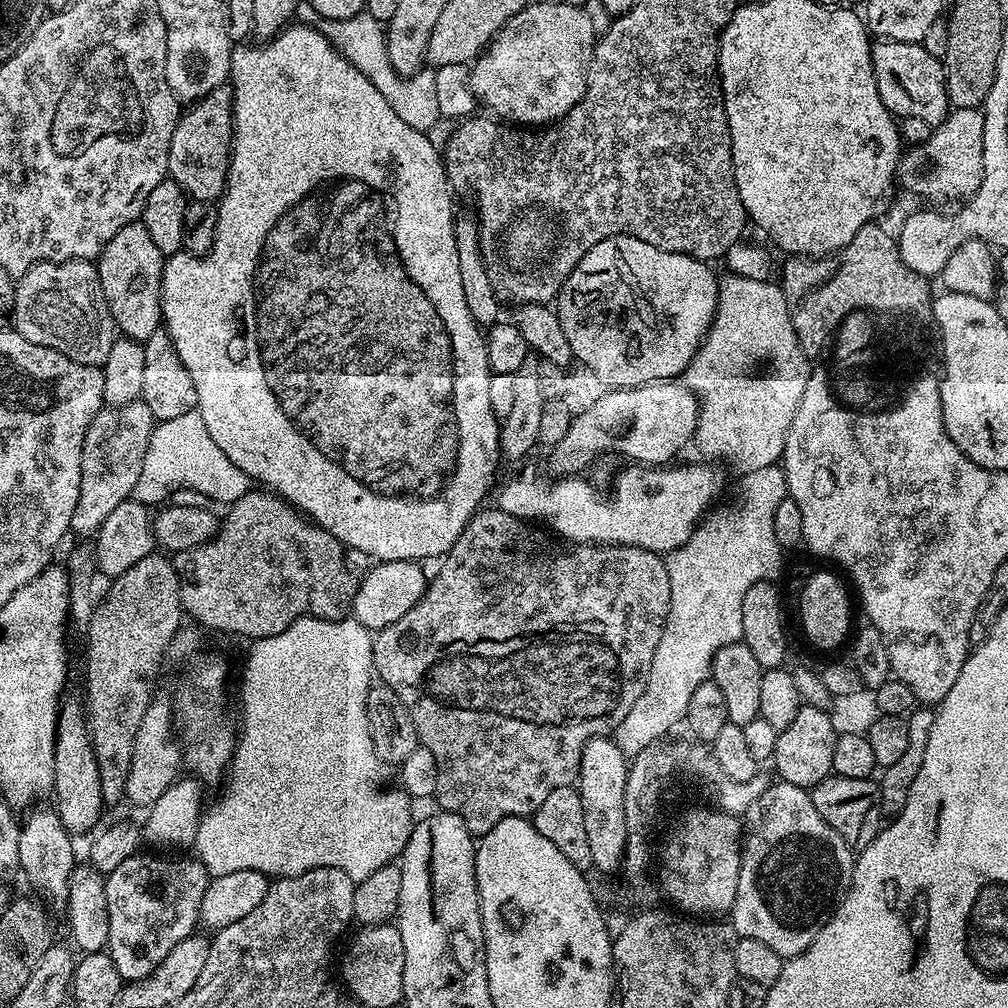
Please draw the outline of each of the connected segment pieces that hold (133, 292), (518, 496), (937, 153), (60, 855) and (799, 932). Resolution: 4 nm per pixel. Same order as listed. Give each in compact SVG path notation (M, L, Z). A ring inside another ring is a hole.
M142 222L122 226L98 257L100 289L121 337L143 342L162 324L160 315L160 275L164 273L165 257L154 246Z
M708 462L676 466L628 466L616 476L609 496L596 496L596 488L580 478L560 478L553 484L532 476L516 476L500 492L498 506L519 520L536 521L547 526L565 541L575 544L629 544L647 552L667 554L682 546L700 523L702 517L717 503L724 480L719 467Z
M952 108L948 117L933 127L926 142L911 145L900 157L899 187L909 188L914 195L929 196L932 200L971 198L983 177L984 114L980 108Z
M52 806L34 811L28 821L23 821L20 829L19 848L23 873L28 874L29 882L37 888L35 891L49 905L67 905L70 878L78 863L76 848L72 845L72 840L73 837L62 826L59 812Z
M783 782L769 783L768 789L749 806L747 812L743 813L742 824L743 827L747 829L747 832L743 837L742 851L740 853L738 894L734 898L734 906L730 913L732 929L736 932L737 937L745 936L746 938L758 938L758 942L764 943L765 946L770 946L770 950L774 950L778 955L785 958L791 958L798 954L802 954L812 945L814 938L818 938L822 926L826 926L826 922L832 916L832 911L837 908L841 900L844 899L844 893L852 886L854 849L841 838L838 834L838 830L834 830L829 826L826 822L826 818L822 818L822 814L818 814L818 810L814 810L814 802L812 801L809 789L799 788L793 784L786 784Z

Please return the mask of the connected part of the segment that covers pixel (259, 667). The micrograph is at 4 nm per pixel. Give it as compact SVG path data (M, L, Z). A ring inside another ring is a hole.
M300 616L290 626L286 626L286 630L282 630L278 634L273 636L267 636L261 640L251 641L250 647L252 648L248 652L248 661L244 664L244 677L240 680L240 700L244 703L244 721L241 722L240 728L238 724L238 739L234 744L234 751L232 753L232 761L230 767L226 772L226 781L228 785L224 788L224 793L220 796L220 801L217 804L207 805L206 811L203 813L202 819L197 826L197 834L194 841L195 859L200 861L209 877L221 876L222 874L234 874L234 870L258 870L262 875L269 878L279 878L281 876L297 876L303 872L309 872L311 868L337 868L342 870L349 876L353 882L359 882L366 879L370 874L374 874L374 870L378 870L382 866L393 863L403 852L406 842L410 838L412 833L412 826L414 823L414 815L412 816L412 804L407 792L396 788L384 788L384 771L386 771L386 765L384 761L378 758L378 754L374 754L374 746L370 742L370 730L368 729L368 723L366 722L366 694L370 687L370 679L368 680L368 672L373 671L372 667L372 641L374 639L373 633L369 629L364 628L354 618L345 618L342 620L319 620L313 616Z

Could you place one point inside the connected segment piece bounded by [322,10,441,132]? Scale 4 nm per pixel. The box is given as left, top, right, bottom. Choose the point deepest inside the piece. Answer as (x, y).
(362, 39)

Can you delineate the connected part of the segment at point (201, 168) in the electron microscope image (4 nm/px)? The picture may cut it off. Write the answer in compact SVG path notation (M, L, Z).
M221 86L201 100L193 100L180 113L168 147L167 175L185 197L196 202L219 201L228 180L228 158L232 152L232 89Z

